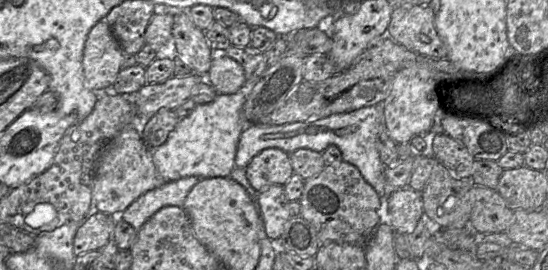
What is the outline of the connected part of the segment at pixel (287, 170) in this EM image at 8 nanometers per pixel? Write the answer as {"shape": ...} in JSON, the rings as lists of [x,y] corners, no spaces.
{"shape":[[[266,148],[256,154],[245,168],[246,177],[256,191],[271,185],[284,185],[293,175],[290,154],[279,148]]]}

